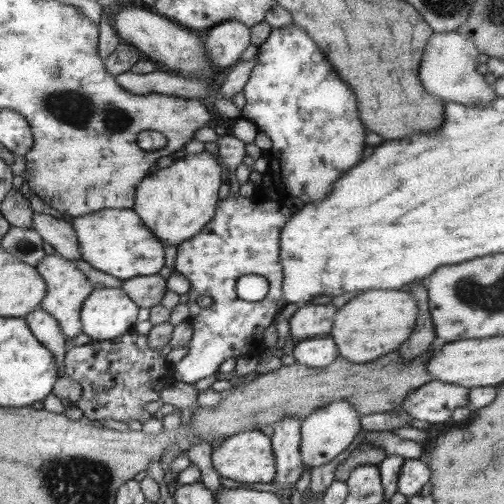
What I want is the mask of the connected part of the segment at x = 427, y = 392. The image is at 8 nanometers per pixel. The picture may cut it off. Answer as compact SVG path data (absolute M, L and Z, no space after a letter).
M434 378L432 382L423 384L408 394L399 408L406 410L416 420L432 424L448 422L456 408L469 406L473 412L476 411L469 403L468 391L469 388L446 384Z

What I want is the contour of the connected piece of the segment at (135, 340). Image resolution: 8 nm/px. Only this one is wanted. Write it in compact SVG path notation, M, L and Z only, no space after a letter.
M135 330L114 340L90 341L81 346L69 346L64 363L64 374L81 384L82 394L76 406L87 420L122 420L127 423L139 420L142 424L150 418L161 419L172 411L179 411L171 404L164 404L154 414L146 411L148 402L156 402L160 391L175 380L172 364L162 357L161 350L152 349L146 335Z

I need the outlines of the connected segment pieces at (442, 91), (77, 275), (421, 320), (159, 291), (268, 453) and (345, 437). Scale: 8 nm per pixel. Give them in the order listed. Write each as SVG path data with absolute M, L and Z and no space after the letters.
M458 31L434 32L428 40L428 52L424 52L424 58L420 64L420 80L424 80L424 88L438 96L444 103L454 102L470 107L492 105L496 99L492 83L480 74L476 67L479 65L480 51L477 46Z
M48 254L35 266L47 281L47 296L43 299L42 307L56 317L66 334L68 342L83 330L82 308L94 287L86 275L76 265L61 254Z
M423 279L416 280L410 291L416 296L419 305L418 326L415 327L414 334L398 349L408 361L422 356L424 352L428 351L431 343L434 343L438 338L435 325L431 319L427 287L424 287L422 283L424 283Z
M159 274L137 276L134 279L123 281L121 288L142 308L160 305L162 297L168 292L166 279Z
M254 429L229 436L220 446L213 448L211 459L214 470L219 476L246 484L272 483L278 472L269 431Z
M337 400L311 412L301 421L299 449L303 464L310 468L328 464L346 448L354 446L358 442L359 432L362 431L361 420L358 409L348 400Z

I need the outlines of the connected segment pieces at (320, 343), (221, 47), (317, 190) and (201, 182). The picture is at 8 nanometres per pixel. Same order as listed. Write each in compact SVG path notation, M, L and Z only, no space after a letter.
M329 335L297 342L292 355L298 364L308 365L310 368L324 368L339 359L339 348Z
M227 21L211 27L206 36L207 55L218 67L232 67L250 46L250 28L240 21Z
M293 22L290 26L272 29L265 42L258 46L252 74L242 88L246 97L242 118L254 122L259 132L265 133L272 142L265 173L272 177L272 185L282 197L294 196L305 204L316 204L326 199L336 182L362 162L364 156L362 144L366 142L366 130L356 110L356 96L338 78L330 64L316 42L306 34L306 29Z
M208 151L200 154L186 154L184 158L175 159L171 166L158 168L152 176L144 178L135 192L135 207L131 210L139 214L146 225L164 244L178 246L194 238L211 223L214 210L218 207L218 188L222 184L222 167L214 154Z

